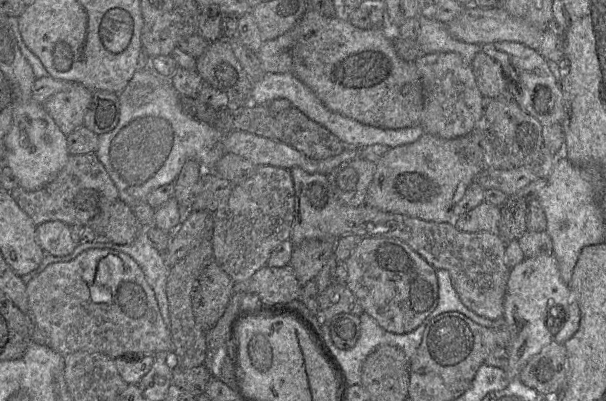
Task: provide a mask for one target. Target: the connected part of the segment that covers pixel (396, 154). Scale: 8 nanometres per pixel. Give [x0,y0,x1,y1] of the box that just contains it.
[365,125,487,222]

